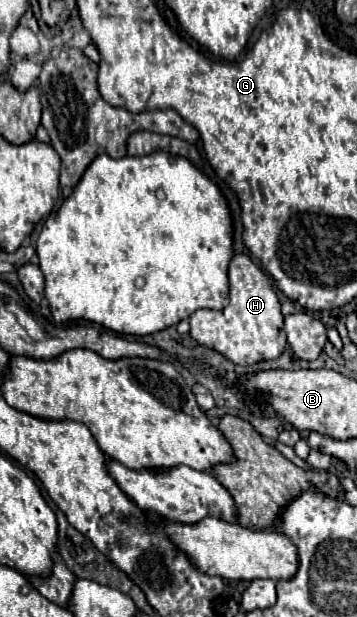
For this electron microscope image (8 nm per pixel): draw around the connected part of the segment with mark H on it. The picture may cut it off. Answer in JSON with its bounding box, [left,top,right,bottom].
[190,254,286,366]

